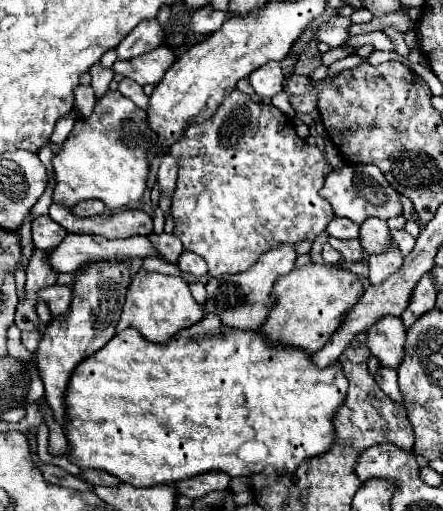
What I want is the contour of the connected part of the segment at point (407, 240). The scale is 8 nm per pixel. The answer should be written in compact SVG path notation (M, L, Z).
M395 230L395 232L393 232L393 240L395 240L395 244L399 246L403 258L413 250L413 240L415 240L415 238L413 238L409 232L405 232L405 230Z

